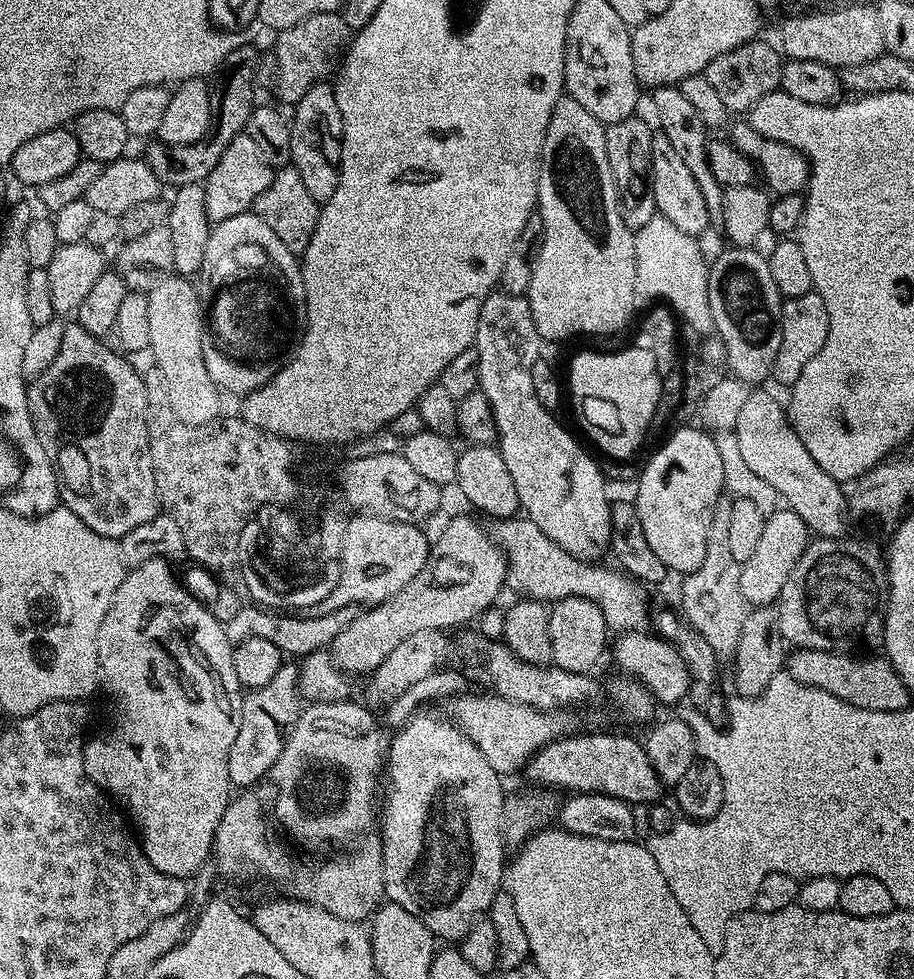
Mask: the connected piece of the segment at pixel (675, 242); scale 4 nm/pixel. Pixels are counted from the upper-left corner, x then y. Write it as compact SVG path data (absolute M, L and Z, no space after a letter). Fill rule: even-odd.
M656 215L646 226L635 229L636 238L636 291L641 297L661 296L696 332L713 331L708 297L708 264L700 257L695 239L687 236L674 222ZM669 300L669 301L668 301Z

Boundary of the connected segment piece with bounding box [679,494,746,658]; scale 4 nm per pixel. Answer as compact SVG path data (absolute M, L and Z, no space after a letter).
M721 494L712 511L712 521L706 530L706 558L702 558L702 566L698 570L687 573L683 577L684 585L680 588L680 608L683 619L695 628L712 648L717 657L731 657L738 646L738 634L742 634L742 622L746 615L746 605L742 598L742 566L733 558L728 545L728 523L730 523L730 506L733 497Z

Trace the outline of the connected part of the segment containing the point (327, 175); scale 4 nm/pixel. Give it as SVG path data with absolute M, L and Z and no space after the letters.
M321 82L310 86L306 94L294 106L290 123L292 137L290 150L292 151L291 167L302 174L302 183L314 202L323 206L327 200L334 198L334 190L338 190L340 177L340 155L344 141L344 123L342 114L338 110L338 98L335 87L331 83Z

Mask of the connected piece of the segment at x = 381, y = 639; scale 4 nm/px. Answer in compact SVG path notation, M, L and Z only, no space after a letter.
M454 517L431 545L426 566L422 566L422 570L418 570L418 574L410 578L410 582L406 582L398 594L361 611L359 618L350 622L350 626L346 626L346 630L342 630L342 634L332 640L330 653L333 663L345 674L371 674L396 646L418 630L444 632L448 628L460 628L478 619L499 598L500 591L505 591L508 575L508 561L501 545L489 533L488 536L470 517Z

